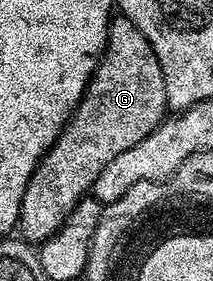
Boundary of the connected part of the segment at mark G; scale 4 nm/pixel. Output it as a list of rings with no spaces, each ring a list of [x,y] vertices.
[[[122,16],[112,17],[107,29],[107,47],[103,50],[99,67],[89,80],[78,108],[57,136],[55,143],[43,155],[33,176],[29,176],[17,223],[22,241],[42,244],[46,238],[53,236],[53,232],[61,228],[61,224],[67,219],[69,212],[73,212],[78,202],[91,194],[91,185],[95,183],[97,176],[101,176],[105,164],[109,164],[113,156],[126,152],[128,148],[133,148],[133,144],[145,140],[145,136],[158,128],[168,114],[165,76],[161,76],[161,64],[157,64],[157,56],[149,40],[141,36],[141,28],[137,28],[137,24]]]

